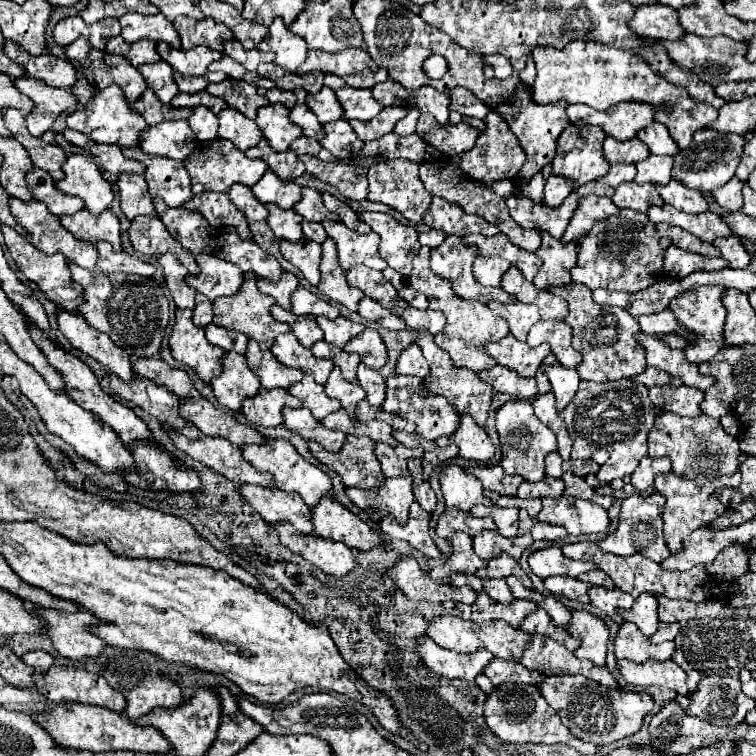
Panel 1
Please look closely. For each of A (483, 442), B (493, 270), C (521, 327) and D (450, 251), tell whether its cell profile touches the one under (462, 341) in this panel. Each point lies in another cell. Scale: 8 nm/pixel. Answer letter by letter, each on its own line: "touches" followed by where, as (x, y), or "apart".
A: apart
B: apart
C: touches (500, 316)
D: touches (449, 284)

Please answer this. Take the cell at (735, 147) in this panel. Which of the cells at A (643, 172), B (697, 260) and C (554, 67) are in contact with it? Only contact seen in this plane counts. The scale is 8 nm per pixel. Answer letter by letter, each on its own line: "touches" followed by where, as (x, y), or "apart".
A: touches (672, 167)
B: apart
C: touches (692, 138)

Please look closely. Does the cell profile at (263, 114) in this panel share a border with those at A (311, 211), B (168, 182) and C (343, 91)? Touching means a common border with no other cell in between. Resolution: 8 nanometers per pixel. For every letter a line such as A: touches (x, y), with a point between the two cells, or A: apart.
A: apart
B: apart
C: apart

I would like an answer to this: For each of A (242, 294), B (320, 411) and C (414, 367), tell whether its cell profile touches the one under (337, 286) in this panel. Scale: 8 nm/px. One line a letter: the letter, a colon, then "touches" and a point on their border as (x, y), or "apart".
A: apart
B: apart
C: apart

